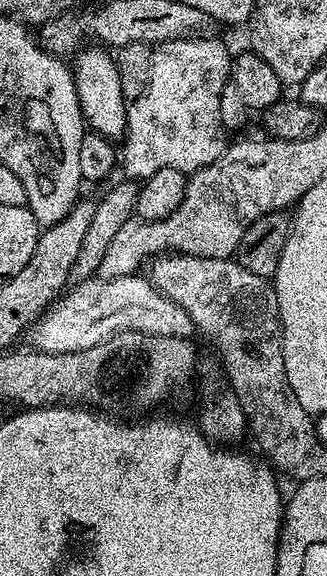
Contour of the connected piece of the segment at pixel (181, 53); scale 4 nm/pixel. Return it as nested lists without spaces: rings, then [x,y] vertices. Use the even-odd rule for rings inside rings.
[[[191,37],[184,39],[172,39],[166,43],[158,43],[153,47],[153,60],[151,61],[151,81],[147,89],[138,98],[132,100],[127,107],[127,125],[123,136],[123,144],[119,151],[119,163],[130,180],[143,181],[151,177],[151,173],[159,173],[159,169],[179,169],[186,173],[192,173],[209,167],[221,156],[221,152],[227,146],[227,135],[223,131],[217,135],[217,120],[213,119],[213,103],[219,103],[219,99],[213,99],[213,87],[205,87],[205,91],[197,91],[201,83],[185,83],[181,87],[181,75],[177,71],[201,71],[201,43],[194,43]]]

